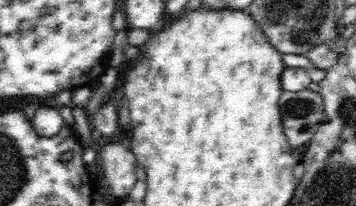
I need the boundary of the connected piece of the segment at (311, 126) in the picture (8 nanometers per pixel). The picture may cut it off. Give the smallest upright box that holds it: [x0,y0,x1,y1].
[278,89,324,147]

